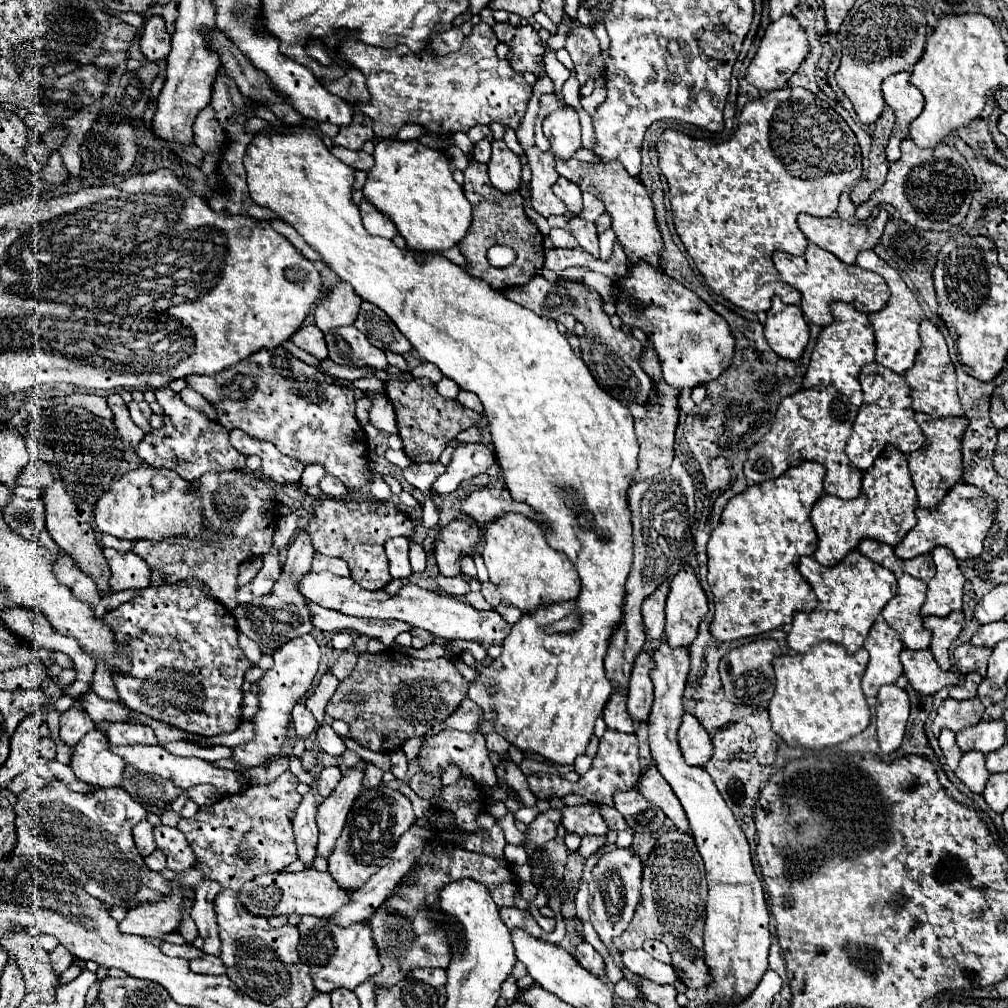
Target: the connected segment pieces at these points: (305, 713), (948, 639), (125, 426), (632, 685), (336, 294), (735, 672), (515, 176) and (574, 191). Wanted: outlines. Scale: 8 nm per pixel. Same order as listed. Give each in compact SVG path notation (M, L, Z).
M297 702L293 712L291 712L291 718L293 718L293 726L295 726L295 732L297 736L301 738L307 738L315 728L317 728L317 722L315 722L315 716L307 710L307 706L303 702Z
M959 610L955 614L945 616L945 618L927 616L927 618L923 618L923 626L933 632L929 650L933 652L935 662L939 664L941 670L949 670L951 668L949 648L951 648L951 642L959 636L959 632L963 628L963 612Z
M107 394L107 404L109 404L109 408L111 408L113 414L115 414L115 426L119 428L119 436L123 438L125 446L131 446L131 444L135 446L135 444L139 444L145 434L143 434L143 430L137 428L137 426L133 424L133 420L129 418L129 410L127 410L121 394Z
M641 652L635 660L631 682L629 682L629 704L627 712L633 718L633 722L647 722L649 710L653 704L653 684L649 678L649 670L653 668L651 656L647 652Z
M339 282L331 288L329 296L323 298L315 310L315 322L323 332L329 332L339 326L349 326L357 318L361 298L355 294L355 290Z
M755 640L755 642L749 642L745 646L739 646L727 652L719 662L719 674L721 674L725 696L735 704L767 706L773 696L773 688L775 688L771 662L777 654L781 654L781 650L775 640Z
M493 140L493 154L489 160L489 178L497 190L509 192L521 186L521 162L519 156L513 154L505 140Z
M559 178L553 184L553 192L565 202L569 212L573 212L573 214L581 212L581 190L575 182L569 182L567 178Z

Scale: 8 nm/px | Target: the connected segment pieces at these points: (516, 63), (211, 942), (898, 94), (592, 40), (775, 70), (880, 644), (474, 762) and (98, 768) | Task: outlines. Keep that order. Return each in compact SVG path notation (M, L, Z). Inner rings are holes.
M509 22L503 24L495 24L493 26L495 36L509 44L509 48L515 52L515 56L511 58L511 66L517 72L533 72L535 76L541 74L539 70L539 62L543 56L543 42L539 38L539 34L533 30L533 26L525 24L525 26L513 26Z
M201 882L199 890L195 890L195 904L191 908L191 918L195 920L199 928L199 936L203 936L205 940L203 950L213 956L219 956L219 946L221 946L219 930L217 930L217 916L215 916L215 906L213 906L213 900L219 892L221 888L215 886L215 882Z
M899 72L883 82L883 98L895 110L895 116L897 116L887 144L889 162L895 162L901 156L899 144L909 136L909 124L921 114L925 106L925 98L921 90L915 88L909 82L909 78L911 78L911 72Z
M589 26L571 28L565 48L573 58L575 76L581 82L581 86L589 78L597 78L599 74L603 74L603 62L601 62L601 56L599 56L599 52L601 52L599 40Z
M783 16L767 26L765 36L761 38L759 50L751 66L747 68L747 82L753 84L759 92L771 92L775 88L785 88L787 80L801 66L807 52L809 52L809 42L807 42L805 30L799 26L799 22L793 16Z
M877 620L865 640L865 650L871 654L867 670L863 674L863 694L877 696L883 684L895 684L897 678L903 674L903 666L899 662L899 652L903 650L901 638L895 630Z
M441 730L439 734L427 736L421 752L417 756L417 762L421 766L421 772L425 774L435 774L443 776L449 764L459 766L461 776L473 780L475 784L485 784L485 782L495 782L495 768L489 762L489 750L485 746L485 736L481 732L459 732L459 730Z
M91 730L71 754L71 770L87 784L99 788L119 786L125 774L125 760L109 750L107 736L99 730Z

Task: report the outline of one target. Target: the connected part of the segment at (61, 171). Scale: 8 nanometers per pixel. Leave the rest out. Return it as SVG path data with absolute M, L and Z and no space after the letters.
M51 152L49 156L51 156L51 158L47 160L45 168L41 170L41 176L43 176L47 182L53 182L53 184L63 184L63 182L67 182L69 172L67 172L67 168L65 168L59 152Z

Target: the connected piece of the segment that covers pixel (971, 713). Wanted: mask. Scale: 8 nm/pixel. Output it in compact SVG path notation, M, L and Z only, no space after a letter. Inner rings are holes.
M947 698L939 706L939 712L933 720L931 730L935 736L943 728L947 728L951 732L961 732L967 726L975 726L981 720L983 710L985 710L985 706L979 702L979 698L971 698L971 700L963 700L963 702Z

